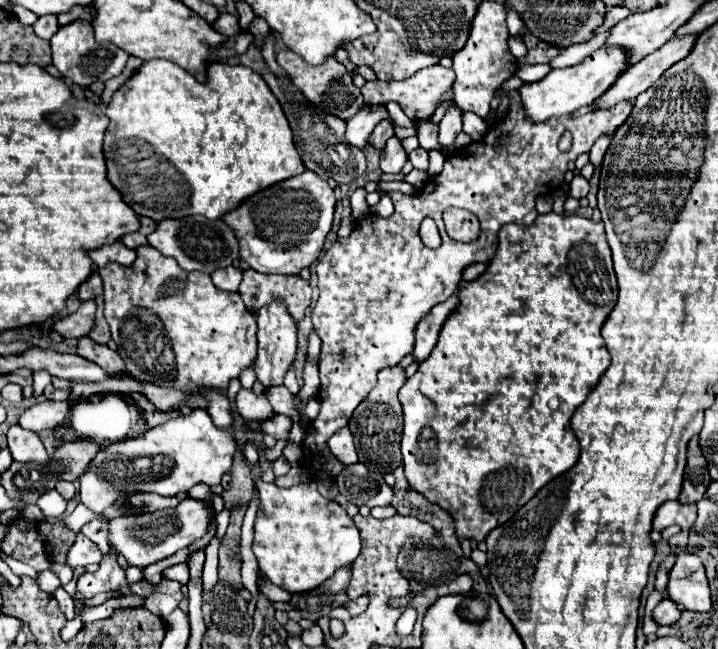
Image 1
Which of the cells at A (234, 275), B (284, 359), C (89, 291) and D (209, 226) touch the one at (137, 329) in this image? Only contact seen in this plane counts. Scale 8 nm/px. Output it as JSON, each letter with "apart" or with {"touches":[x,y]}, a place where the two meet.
{"A":{"touches":[219,287]},"B":{"touches":[256,337]},"C":{"touches":[101,280]},"D":{"touches":[176,260]}}

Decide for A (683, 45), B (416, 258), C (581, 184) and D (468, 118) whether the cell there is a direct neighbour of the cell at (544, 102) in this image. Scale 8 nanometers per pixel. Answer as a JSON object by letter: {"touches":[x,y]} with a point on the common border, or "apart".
{"A":{"touches":[609,87]},"B":{"touches":[530,118]},"C":"apart","D":"apart"}

